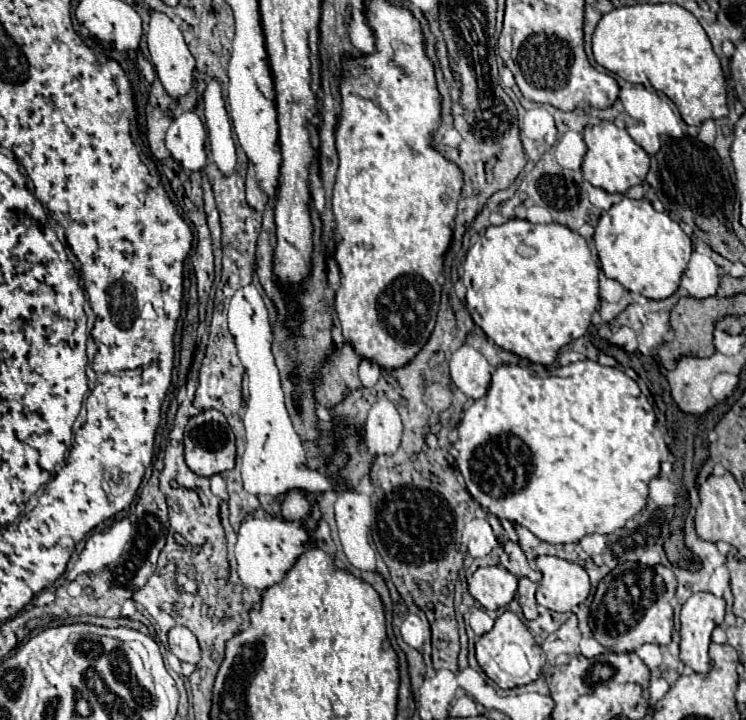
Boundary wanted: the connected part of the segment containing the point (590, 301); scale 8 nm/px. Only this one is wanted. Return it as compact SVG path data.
M509 220L501 226L489 226L485 230L485 234L479 238L479 242L475 242L469 250L467 250L467 256L465 256L465 262L463 262L463 284L467 288L467 310L473 318L473 322L487 334L487 338L491 338L499 348L507 350L507 352L513 352L521 358L527 358L529 362L535 362L535 364L551 364L557 356L557 352L567 346L571 340L583 336L591 324L591 316L599 304L599 258L597 254L591 250L591 246L575 232L571 232L567 226L561 226L561 224L531 224L529 220Z

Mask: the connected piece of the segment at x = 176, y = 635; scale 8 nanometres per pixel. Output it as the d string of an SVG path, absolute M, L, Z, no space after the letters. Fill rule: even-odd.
M175 626L169 630L169 650L181 660L197 664L201 658L201 648L195 634L185 626Z

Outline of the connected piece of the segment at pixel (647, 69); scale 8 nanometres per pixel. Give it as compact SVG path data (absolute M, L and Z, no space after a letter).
M633 4L623 8L613 8L607 12L595 32L593 32L593 56L595 62L609 72L621 76L631 84L651 84L657 92L663 92L681 112L681 118L687 124L699 126L705 120L717 120L729 114L727 108L727 88L721 62L715 56L711 42L697 22L697 18L677 4Z

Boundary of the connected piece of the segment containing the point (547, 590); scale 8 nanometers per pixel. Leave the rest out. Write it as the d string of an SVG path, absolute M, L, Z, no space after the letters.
M539 556L537 568L543 574L535 595L541 606L555 612L569 612L589 596L590 578L579 564L557 556Z

